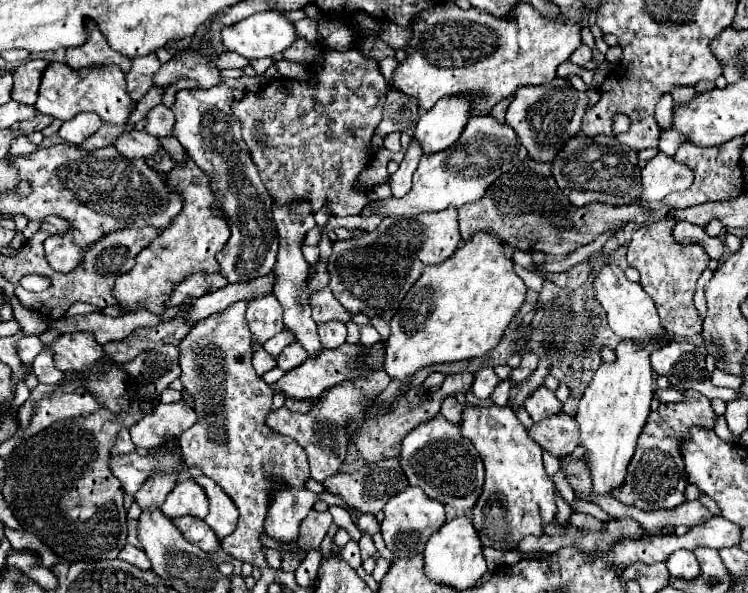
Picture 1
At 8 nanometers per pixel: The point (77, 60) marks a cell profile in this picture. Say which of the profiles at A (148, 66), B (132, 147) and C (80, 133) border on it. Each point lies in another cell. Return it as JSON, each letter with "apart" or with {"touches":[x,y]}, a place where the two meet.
{"A":{"touches":[130,68]},"B":"apart","C":"apart"}

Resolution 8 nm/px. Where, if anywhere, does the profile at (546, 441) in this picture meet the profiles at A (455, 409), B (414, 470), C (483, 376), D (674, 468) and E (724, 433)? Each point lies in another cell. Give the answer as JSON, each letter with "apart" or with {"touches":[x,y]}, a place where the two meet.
{"A":"apart","B":"apart","C":"apart","D":"apart","E":"apart"}

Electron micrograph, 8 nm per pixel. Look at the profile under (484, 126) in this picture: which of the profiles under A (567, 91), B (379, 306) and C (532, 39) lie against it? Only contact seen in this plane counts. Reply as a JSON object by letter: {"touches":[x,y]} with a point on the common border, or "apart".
{"A":{"touches":[517,136]},"B":{"touches":[421,213]},"C":{"touches":[482,114]}}

